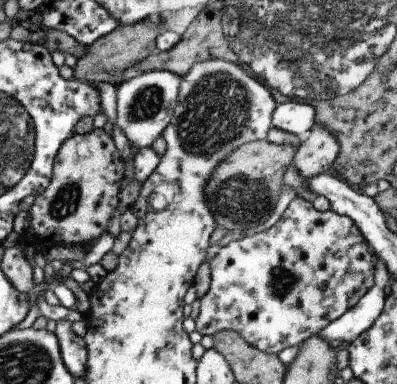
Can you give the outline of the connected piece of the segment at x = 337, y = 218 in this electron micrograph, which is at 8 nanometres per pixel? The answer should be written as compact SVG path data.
M296 195L289 203L282 218L270 229L257 233L253 236L243 237L239 240L231 241L228 245L220 247L218 253L210 260L211 283L209 291L200 299L200 312L196 319L195 330L204 335L214 335L220 330L232 330L238 332L254 348L261 352L277 355L293 345L300 345L311 335L318 334L332 321L344 315L349 309L352 309L356 302L365 294L375 282L375 265L377 264L377 255L373 247L366 241L363 233L356 227L356 224L348 216L341 216L330 209L325 212L319 212L313 202L309 202Z

